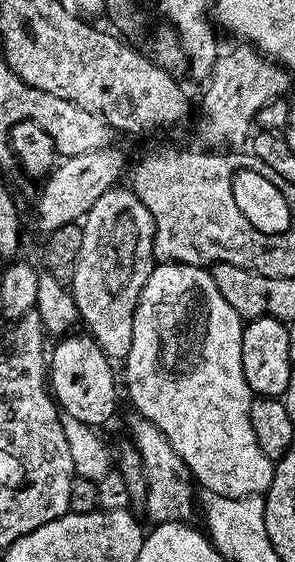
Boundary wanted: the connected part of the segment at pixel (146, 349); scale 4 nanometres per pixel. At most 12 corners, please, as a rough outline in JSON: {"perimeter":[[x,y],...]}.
{"perimeter":[[159,262],[124,360],[202,491],[265,496],[244,320]]}

